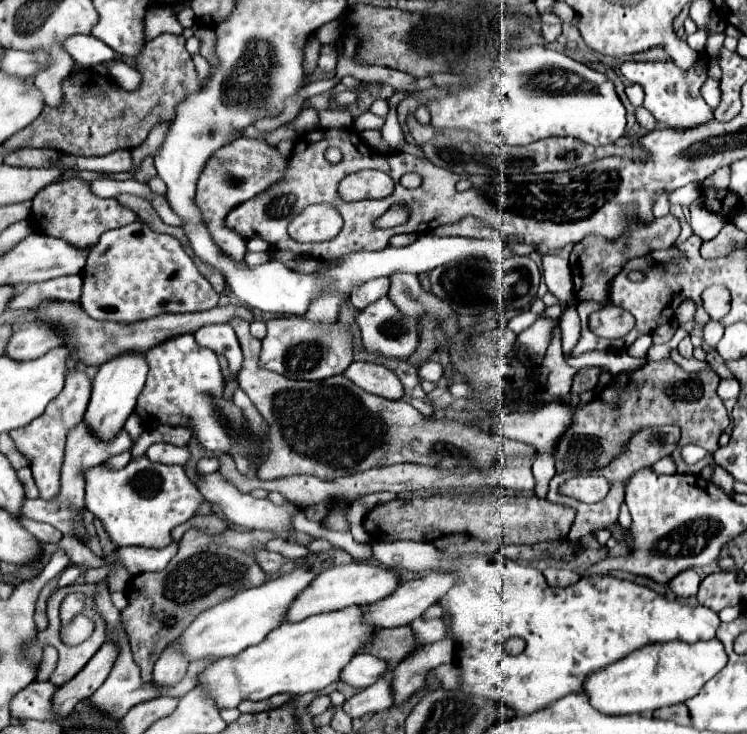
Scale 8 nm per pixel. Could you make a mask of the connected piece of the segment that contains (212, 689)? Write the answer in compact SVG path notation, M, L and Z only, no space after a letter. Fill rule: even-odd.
M361 606L315 614L301 622L283 622L271 630L261 644L249 646L235 656L219 658L201 674L199 686L205 686L207 694L219 708L237 708L243 700L257 702L283 692L293 696L319 692L337 682L341 678L343 666L347 666L347 662L359 652L365 642L363 626L367 626L367 634L375 636L375 628L367 624L365 608Z

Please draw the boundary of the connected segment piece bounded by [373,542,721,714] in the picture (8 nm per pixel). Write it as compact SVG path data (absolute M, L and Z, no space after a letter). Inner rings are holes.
M375 542L373 556L381 564L397 570L449 570L459 576L457 586L451 588L439 600L439 604L443 604L451 614L451 630L457 642L457 660L463 672L461 692L499 700L507 708L517 710L517 714L531 714L571 692L581 692L587 676L625 658L641 646L669 640L699 642L713 638L721 624L717 612L711 608L667 600L665 596L645 586L619 580L615 576L589 576L581 578L573 586L553 588L545 582L545 576L539 570L521 566L503 554L473 554L465 558L451 558L429 542ZM513 636L519 636L527 642L527 648L519 656L509 656L503 646Z

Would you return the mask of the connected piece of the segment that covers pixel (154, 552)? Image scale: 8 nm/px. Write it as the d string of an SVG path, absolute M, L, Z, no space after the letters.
M175 540L163 549L149 549L141 546L119 548L119 562L131 574L155 572L155 570L163 570L169 564L169 560L177 554L177 548L179 548L179 542Z

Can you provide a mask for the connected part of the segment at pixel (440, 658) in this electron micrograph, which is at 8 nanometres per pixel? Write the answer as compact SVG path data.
M447 636L441 642L425 644L413 654L409 654L403 662L393 668L391 688L393 688L393 706L407 702L419 688L425 686L427 672L445 664L453 662L455 658L455 644Z

